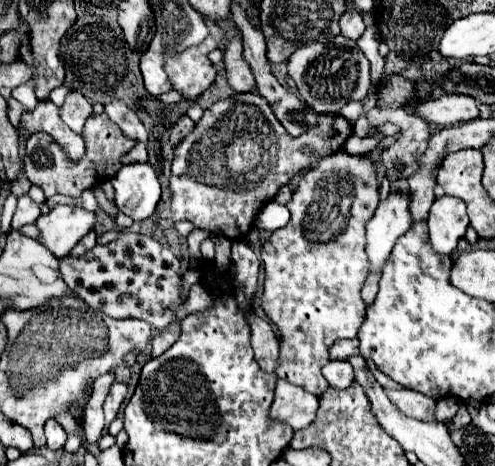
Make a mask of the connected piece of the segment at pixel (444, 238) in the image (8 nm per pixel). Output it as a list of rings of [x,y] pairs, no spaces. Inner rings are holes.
[[[439,197],[429,211],[429,239],[437,253],[449,255],[469,227],[465,203],[457,197]]]

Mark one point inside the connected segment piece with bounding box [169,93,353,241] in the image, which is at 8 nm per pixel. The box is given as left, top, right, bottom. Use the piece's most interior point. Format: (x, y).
(218, 187)

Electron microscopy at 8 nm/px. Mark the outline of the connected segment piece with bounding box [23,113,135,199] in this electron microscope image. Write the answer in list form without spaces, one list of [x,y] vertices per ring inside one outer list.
[[[105,113],[91,115],[87,119],[85,129],[83,129],[83,139],[85,139],[87,151],[85,151],[83,159],[77,163],[69,161],[67,155],[63,153],[63,149],[47,133],[35,133],[27,139],[27,153],[23,157],[25,175],[33,185],[39,185],[43,189],[47,199],[57,193],[77,197],[87,187],[95,187],[97,183],[111,179],[121,169],[121,161],[119,161],[121,155],[125,155],[135,145],[135,141],[127,139],[119,131],[119,127],[115,127],[115,123],[111,123],[111,119],[107,119]]]

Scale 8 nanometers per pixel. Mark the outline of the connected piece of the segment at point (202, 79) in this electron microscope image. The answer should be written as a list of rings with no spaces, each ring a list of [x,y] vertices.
[[[205,19],[209,27],[209,37],[199,45],[191,47],[185,53],[171,57],[165,65],[169,81],[175,91],[181,93],[183,101],[197,101],[205,89],[209,89],[215,81],[213,63],[207,59],[207,53],[217,49],[223,39],[223,27]]]

